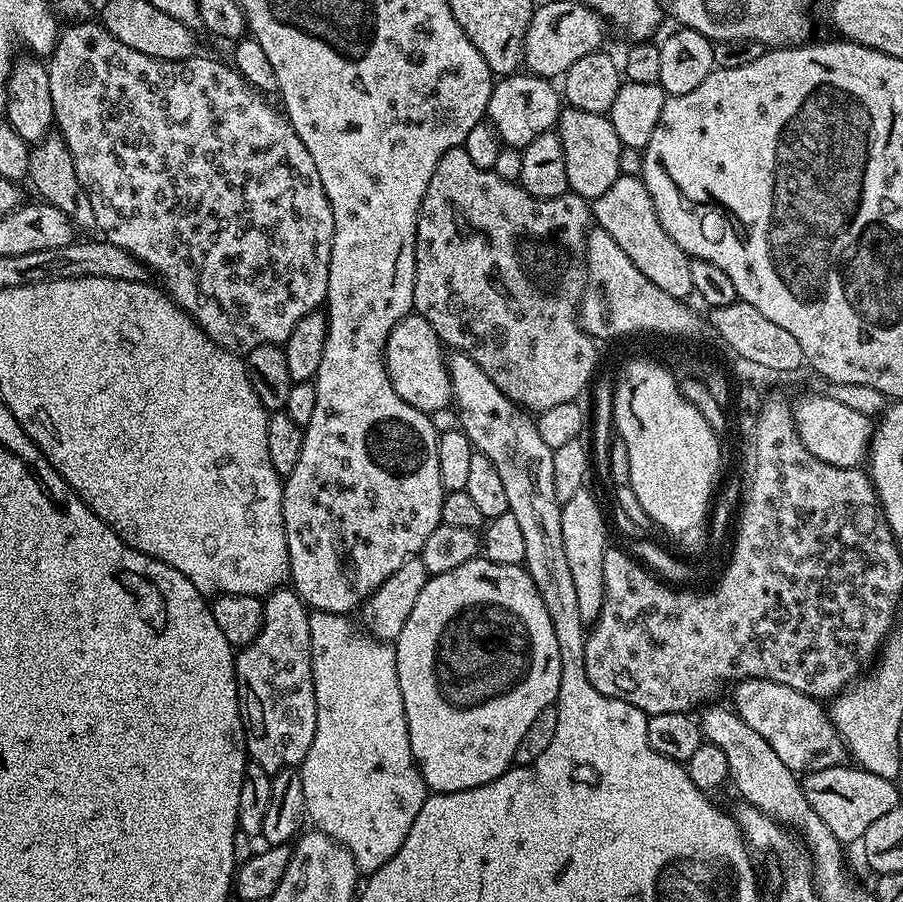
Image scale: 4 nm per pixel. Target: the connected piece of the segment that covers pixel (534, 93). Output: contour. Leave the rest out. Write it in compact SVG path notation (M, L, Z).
M513 74L497 79L488 93L487 123L500 136L501 145L523 150L538 134L551 132L562 111L562 96L551 79L531 74Z

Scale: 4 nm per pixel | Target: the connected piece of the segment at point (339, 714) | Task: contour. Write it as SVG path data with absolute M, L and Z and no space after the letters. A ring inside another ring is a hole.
M309 611L310 646L312 647L312 677L314 678L314 698L316 699L316 729L314 742L310 742L310 754L306 754L298 771L302 778L302 794L304 795L304 811L309 821L313 820L315 827L324 832L332 841L345 847L353 856L357 869L361 873L377 872L406 842L406 834L410 834L410 826L414 826L414 818L418 818L418 810L422 810L425 800L430 795L430 789L425 784L420 767L410 750L410 730L406 726L406 706L402 702L402 686L398 686L398 666L396 665L396 649L389 641L379 639L363 630L355 623L351 624L347 615L339 612Z

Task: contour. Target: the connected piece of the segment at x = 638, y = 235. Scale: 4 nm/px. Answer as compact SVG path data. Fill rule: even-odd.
M620 176L606 190L606 194L591 201L592 219L595 227L606 230L622 250L626 250L626 258L658 286L658 290L666 290L676 300L684 300L693 295L690 282L690 257L666 234L662 222L658 222L658 214L654 210L654 202L646 190L643 179L639 176Z

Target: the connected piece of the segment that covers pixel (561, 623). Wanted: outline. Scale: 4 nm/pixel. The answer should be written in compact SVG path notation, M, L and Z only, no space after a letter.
M449 351L446 356L448 378L452 383L452 399L454 409L460 415L459 427L470 438L473 449L480 452L490 462L494 462L494 470L502 478L502 486L506 486L506 502L508 511L514 514L518 527L522 530L526 545L526 558L523 567L527 568L538 594L542 594L542 602L546 605L546 614L550 614L550 626L554 626L554 638L558 642L560 656L581 656L584 654L586 626L578 611L578 598L574 587L574 578L570 575L570 566L566 562L566 546L562 546L562 505L554 494L554 449L542 442L542 434L538 434L535 419L519 404L506 398L490 378L486 378L486 370L474 362L465 352Z

